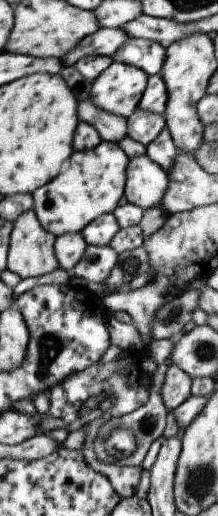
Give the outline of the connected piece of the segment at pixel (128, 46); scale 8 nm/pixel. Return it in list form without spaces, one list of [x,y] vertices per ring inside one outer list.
[[[128,37],[118,50],[114,50],[111,61],[134,66],[151,76],[160,73],[164,64],[164,48],[158,42]]]

